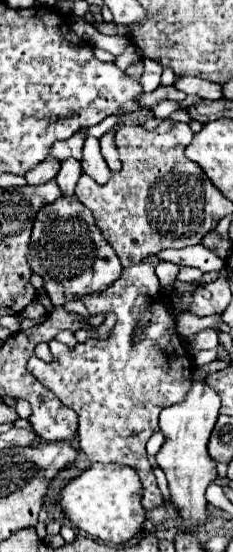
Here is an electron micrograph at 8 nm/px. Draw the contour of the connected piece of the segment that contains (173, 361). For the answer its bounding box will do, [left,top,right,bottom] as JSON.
[27,261,191,509]

